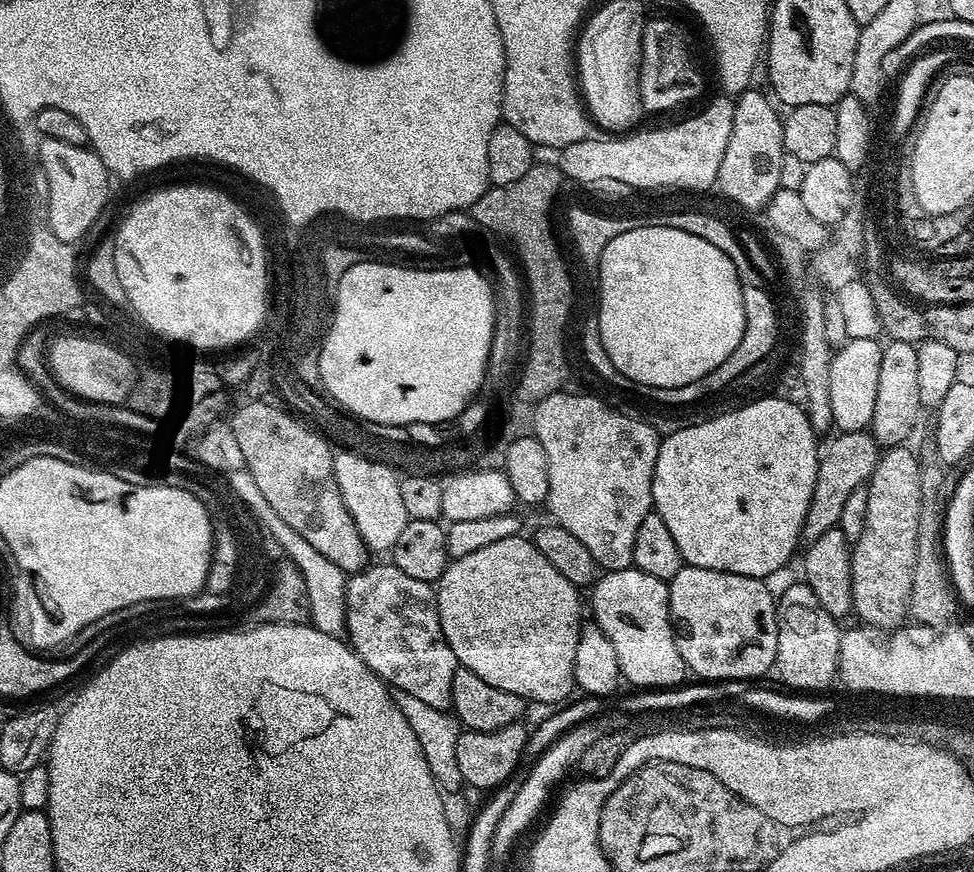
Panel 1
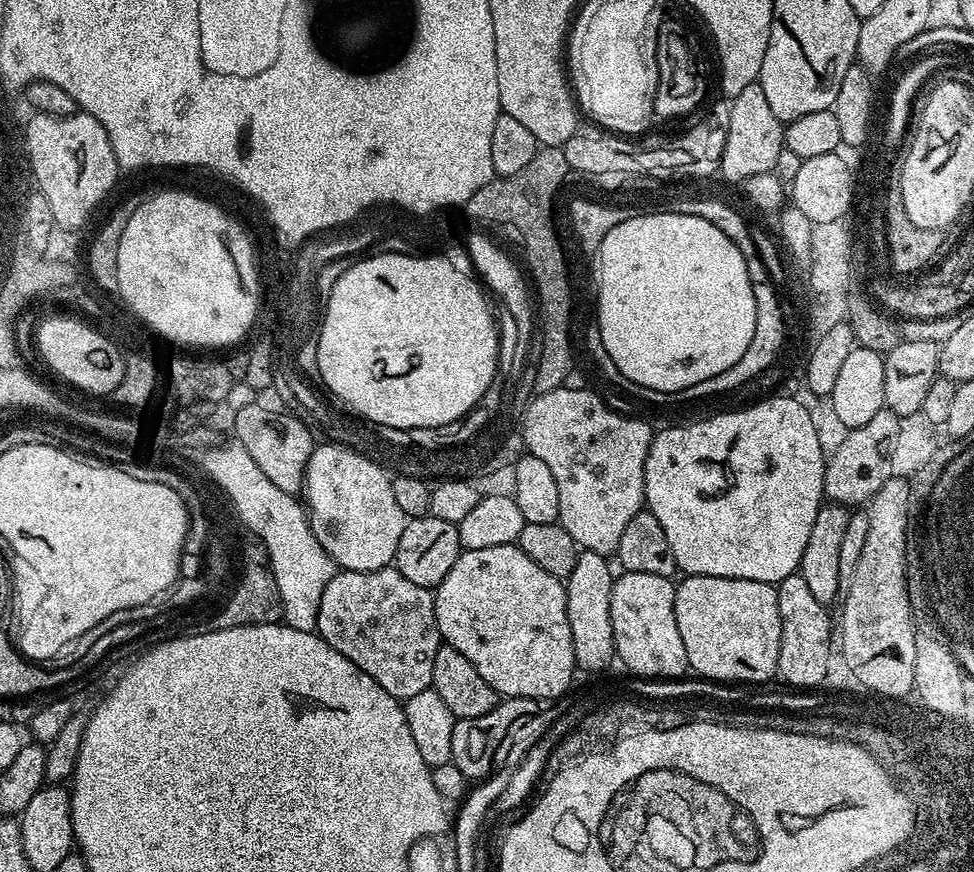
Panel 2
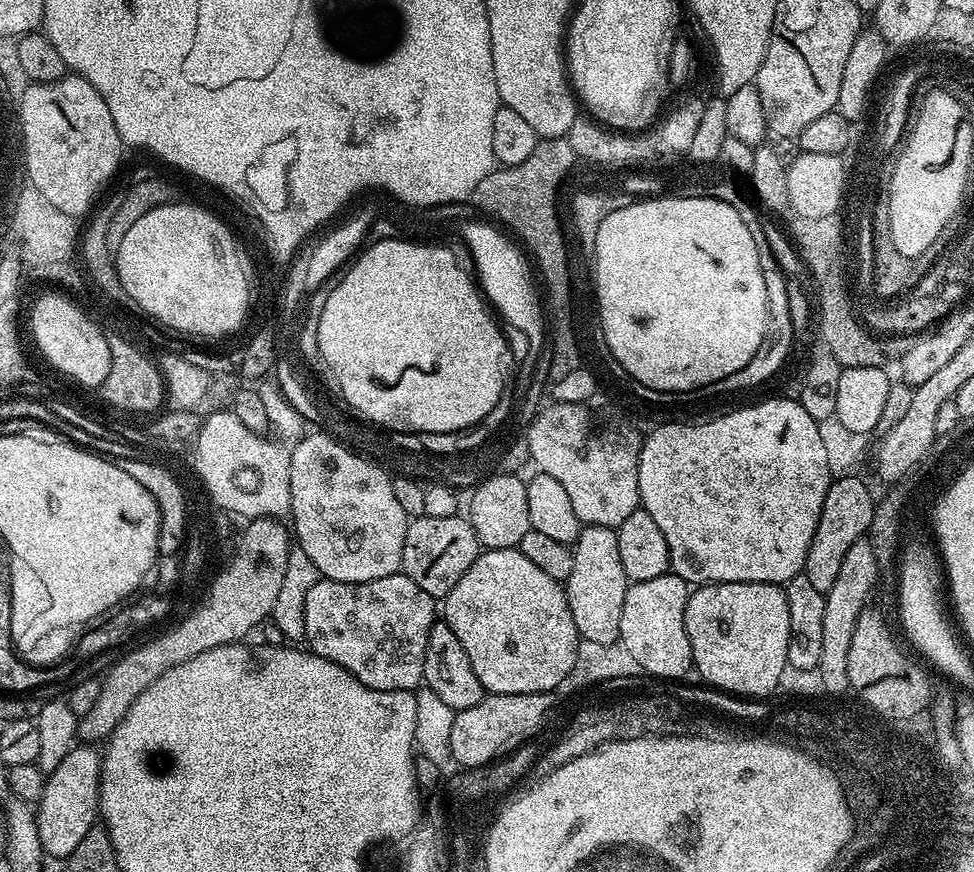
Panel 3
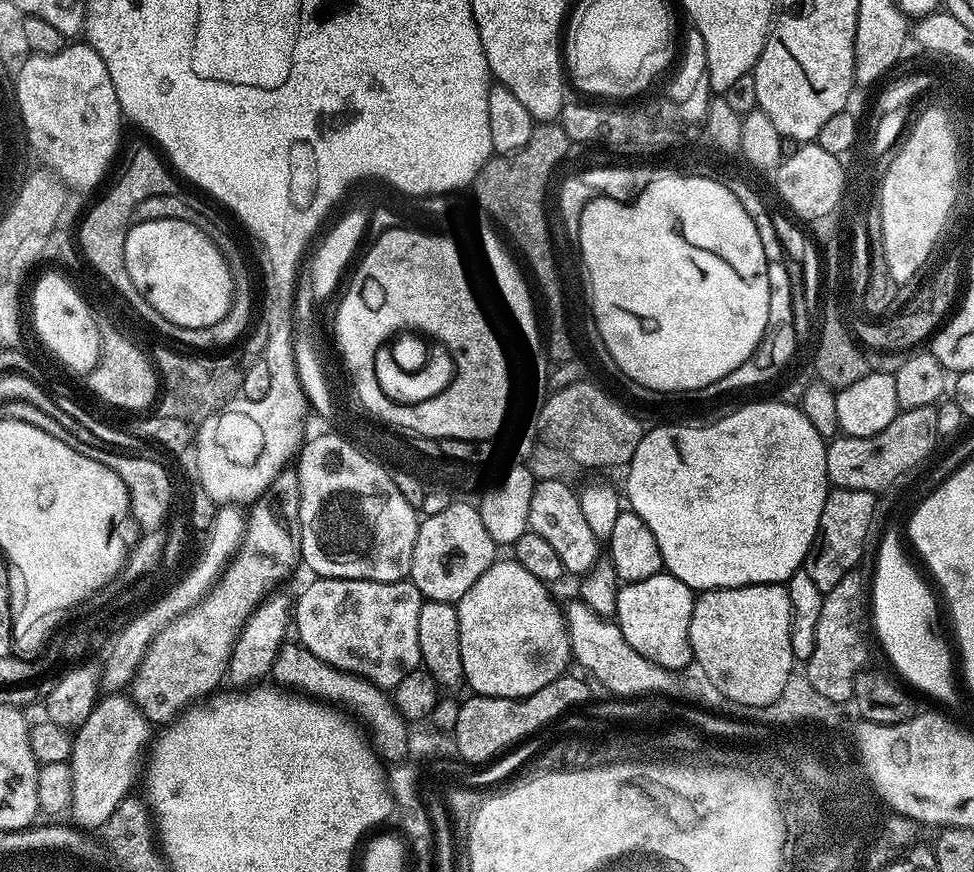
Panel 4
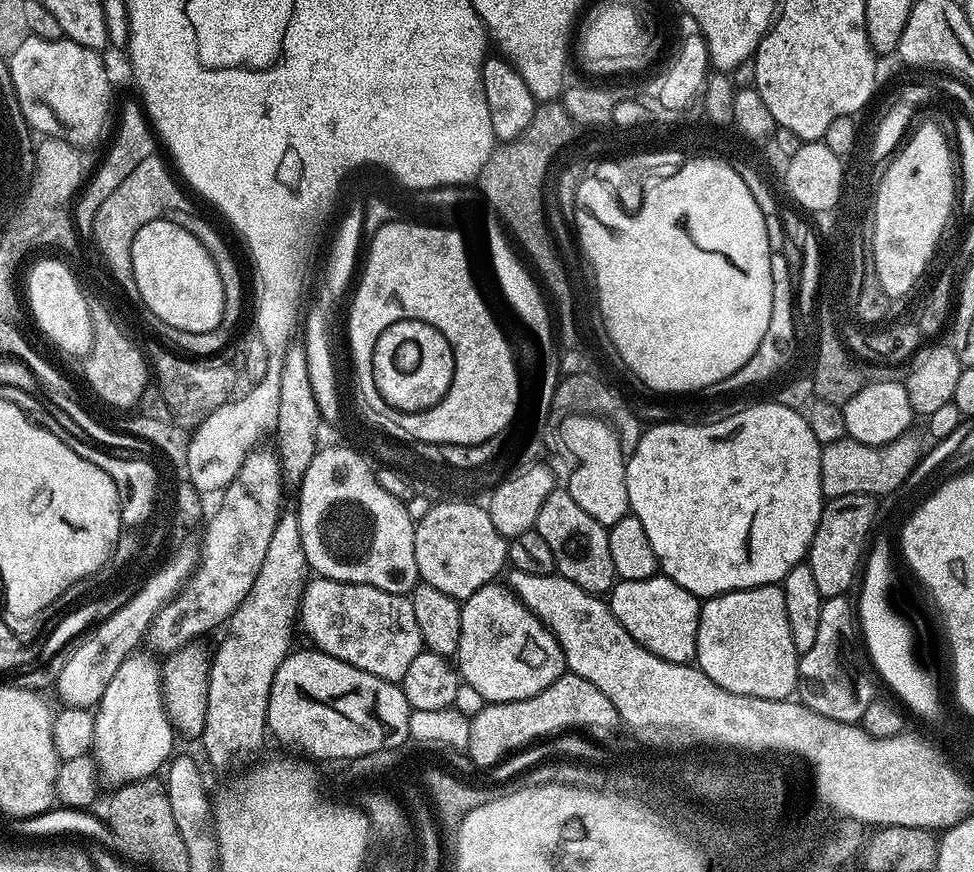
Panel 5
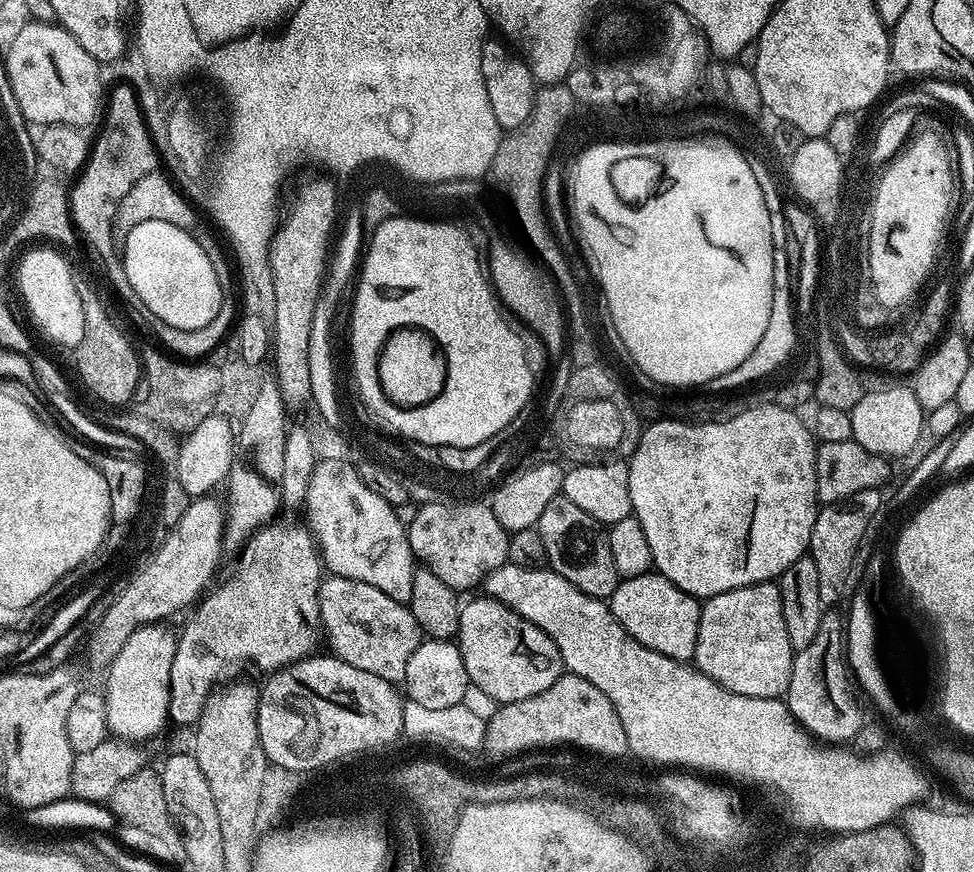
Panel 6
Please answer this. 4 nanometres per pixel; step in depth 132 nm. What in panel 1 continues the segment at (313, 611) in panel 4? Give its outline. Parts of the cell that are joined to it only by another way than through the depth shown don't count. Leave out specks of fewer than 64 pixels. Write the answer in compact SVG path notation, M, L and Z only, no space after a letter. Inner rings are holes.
M391 562L375 564L347 577L344 586L347 643L356 651L358 658L362 658L362 662L366 662L366 666L370 666L370 670L395 691L414 694L414 698L426 702L426 706L441 710L451 709L452 683L458 665L454 650L450 650L446 642L446 634L442 634L435 587L429 581L410 578L410 574L398 570L398 566Z

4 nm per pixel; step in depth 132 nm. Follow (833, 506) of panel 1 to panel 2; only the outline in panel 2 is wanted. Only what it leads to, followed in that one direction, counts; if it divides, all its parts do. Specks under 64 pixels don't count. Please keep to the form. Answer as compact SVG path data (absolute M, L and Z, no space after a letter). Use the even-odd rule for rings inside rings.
M882 407L878 414L874 414L874 418L870 418L870 422L848 430L842 446L827 457L824 466L824 495L831 503L864 506L874 494L878 494L878 490L882 490L884 483L893 475L891 462L897 449L900 422L901 417L895 416L889 408Z

